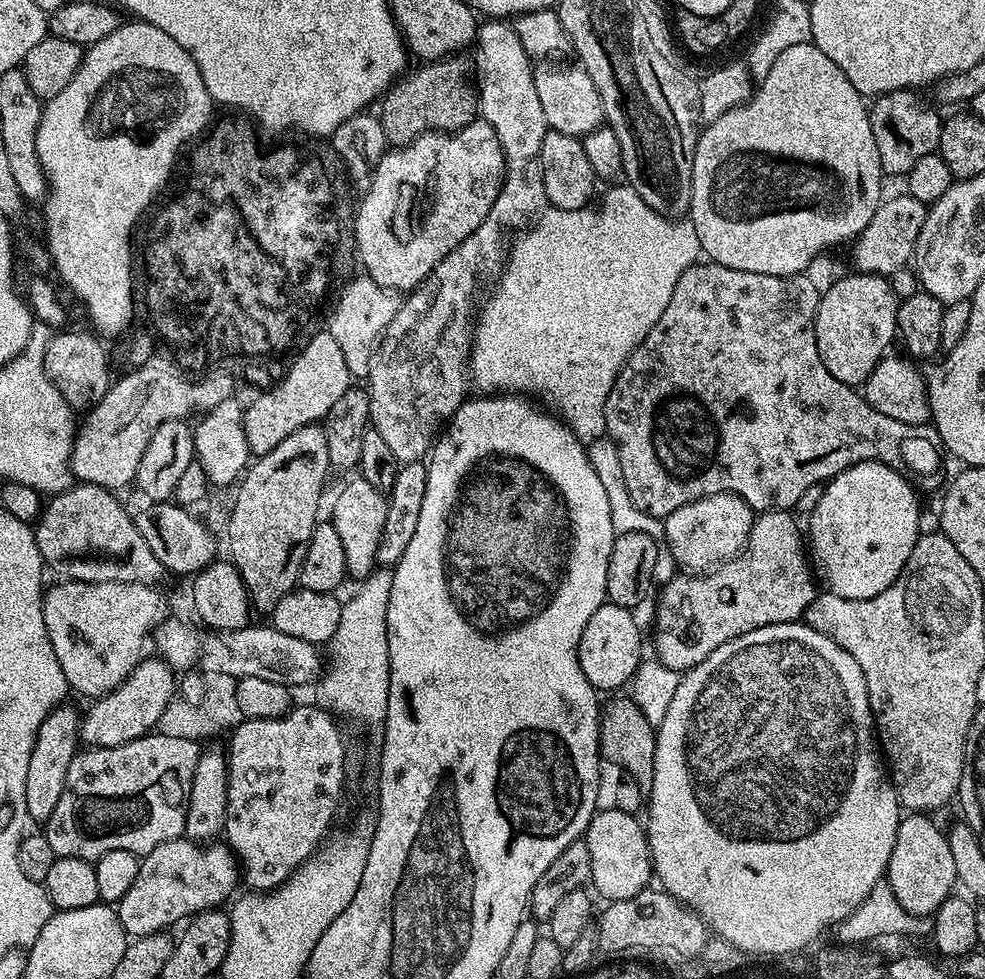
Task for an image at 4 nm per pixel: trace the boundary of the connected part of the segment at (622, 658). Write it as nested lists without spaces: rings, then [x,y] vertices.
[[[605,602],[594,610],[590,622],[586,622],[586,630],[582,630],[578,662],[582,666],[582,674],[586,674],[586,682],[590,682],[597,693],[612,692],[623,684],[625,687],[641,662],[640,628],[632,616],[635,616],[633,609]]]

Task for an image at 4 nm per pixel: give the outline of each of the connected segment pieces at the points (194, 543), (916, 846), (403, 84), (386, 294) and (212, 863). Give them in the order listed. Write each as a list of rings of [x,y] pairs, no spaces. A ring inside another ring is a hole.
[[[152,502],[139,513],[135,513],[134,519],[138,526],[138,534],[146,538],[146,546],[162,562],[165,573],[177,572],[180,576],[195,577],[217,559],[216,540],[212,532],[195,516],[195,511],[181,506],[175,502]]]
[[[908,814],[901,819],[886,873],[886,882],[900,905],[910,914],[921,918],[931,917],[958,884],[947,837],[937,834],[936,824],[930,819],[926,814]]]
[[[445,58],[435,62],[424,62],[413,67],[407,74],[401,75],[393,83],[390,91],[383,97],[378,108],[380,125],[384,127],[384,138],[389,145],[405,145],[414,138],[418,138],[423,132],[457,132],[459,128],[470,126],[470,122],[478,119],[478,96],[468,85],[464,77],[464,68],[456,61],[456,58]]]
[[[367,274],[353,277],[343,289],[330,324],[328,320],[328,331],[345,355],[349,375],[353,379],[364,380],[368,376],[370,358],[376,343],[386,326],[390,326],[399,308],[400,293],[396,291],[395,285],[384,284],[376,276],[369,277]]]
[[[181,838],[162,842],[162,846],[154,846],[148,855],[143,857],[138,870],[138,878],[130,885],[130,890],[122,894],[119,904],[115,905],[118,918],[129,937],[145,936],[155,932],[171,929],[171,924],[179,925],[196,915],[221,907],[220,900],[211,896],[216,883],[228,872],[228,881],[224,888],[232,892],[242,880],[242,869],[236,859],[236,853],[227,843],[200,843],[195,840]]]

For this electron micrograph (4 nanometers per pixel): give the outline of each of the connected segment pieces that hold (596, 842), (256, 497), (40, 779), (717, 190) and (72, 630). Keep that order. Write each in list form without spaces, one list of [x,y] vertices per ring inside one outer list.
[[[613,806],[601,807],[592,821],[588,824],[588,829],[584,831],[583,842],[589,848],[590,870],[592,871],[591,887],[596,887],[597,897],[605,896],[605,901],[625,900],[634,898],[634,894],[643,892],[645,888],[653,883],[654,873],[652,870],[652,851],[648,845],[648,833],[643,823],[639,824],[639,819],[630,813],[623,813],[622,810]]]
[[[315,423],[294,430],[290,438],[282,438],[274,450],[255,457],[243,473],[235,489],[236,501],[232,504],[232,513],[228,516],[228,552],[232,555],[229,556],[231,563],[236,565],[248,591],[248,599],[257,613],[271,614],[279,600],[286,598],[286,594],[297,587],[307,544],[318,523],[316,515],[320,512],[320,495],[324,492],[324,479],[328,472],[330,465],[326,433],[319,423]]]
[[[61,703],[38,726],[34,750],[30,750],[30,766],[26,766],[26,810],[29,821],[47,822],[50,814],[54,814],[54,806],[58,806],[58,798],[62,798],[62,790],[66,786],[66,770],[70,770],[70,762],[78,751],[80,734],[79,711]]]
[[[811,42],[790,47],[778,56],[770,72],[764,80],[759,81],[752,97],[745,104],[737,104],[717,120],[711,121],[701,131],[696,140],[694,162],[692,163],[692,210],[690,219],[694,230],[698,230],[700,251],[713,264],[730,266],[730,270],[750,270],[750,274],[774,274],[775,276],[799,276],[812,264],[815,256],[823,254],[827,248],[835,244],[855,241],[874,216],[876,208],[882,201],[880,194],[880,159],[878,146],[874,146],[874,130],[870,108],[867,108],[865,97],[861,96],[854,86],[850,86],[850,78],[818,50]]]
[[[61,579],[47,589],[42,596],[44,621],[50,638],[50,646],[54,646],[54,654],[58,658],[58,666],[62,666],[62,674],[66,674],[66,682],[73,693],[81,692],[87,698],[105,696],[112,692],[133,668],[140,663],[140,639],[149,635],[150,629],[156,629],[163,620],[169,619],[168,600],[159,591],[159,587],[151,584],[131,584],[130,582],[82,582],[81,580]]]

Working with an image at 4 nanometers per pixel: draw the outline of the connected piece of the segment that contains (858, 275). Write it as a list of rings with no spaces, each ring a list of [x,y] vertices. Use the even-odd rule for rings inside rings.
[[[853,271],[853,276],[836,280],[823,289],[816,311],[816,345],[822,362],[834,378],[843,384],[863,386],[874,366],[883,360],[897,339],[896,323],[900,300],[892,289],[892,280],[874,273]]]

